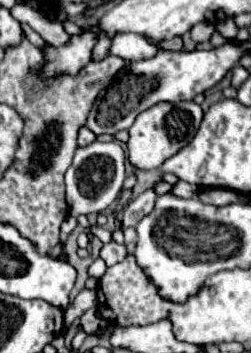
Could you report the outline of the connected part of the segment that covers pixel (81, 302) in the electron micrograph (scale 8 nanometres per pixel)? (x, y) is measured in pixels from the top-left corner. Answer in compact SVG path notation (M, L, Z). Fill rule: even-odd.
M83 290L79 292L79 296L75 298L75 302L65 310L65 330L63 334L69 330L69 326L89 308L97 306L97 296L95 296L95 290Z

